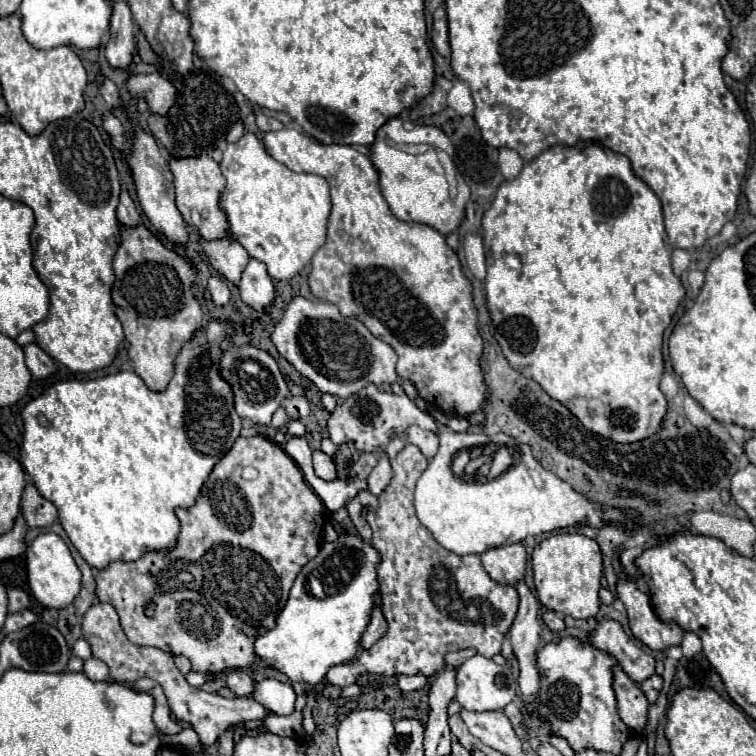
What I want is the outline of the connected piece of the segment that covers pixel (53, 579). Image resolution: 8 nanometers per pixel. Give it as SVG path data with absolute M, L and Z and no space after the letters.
M56 533L38 535L26 549L26 567L28 567L28 585L34 599L42 607L64 609L68 607L80 591L80 571L66 547L66 543Z

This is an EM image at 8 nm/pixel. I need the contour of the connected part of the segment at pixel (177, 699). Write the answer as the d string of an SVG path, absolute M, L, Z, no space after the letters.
M96 603L92 605L82 621L82 635L92 647L92 655L100 661L104 661L110 667L110 677L120 683L134 683L140 677L150 677L158 681L164 687L164 693L168 697L170 711L176 715L178 721L186 721L192 725L192 729L198 733L200 741L206 745L216 743L218 735L238 723L238 721L250 721L250 719L262 719L266 715L266 709L256 703L252 697L234 697L224 699L220 695L206 693L202 689L190 687L184 679L184 675L178 671L178 667L172 661L172 655L156 649L156 647L140 647L128 641L126 633L120 627L118 613L110 603Z

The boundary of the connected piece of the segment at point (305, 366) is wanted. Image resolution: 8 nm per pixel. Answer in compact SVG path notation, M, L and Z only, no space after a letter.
M294 297L278 321L272 343L278 353L308 381L312 381L322 393L346 399L360 391L364 385L394 383L396 375L396 353L382 339L374 337L362 321L354 317L342 317L338 307L326 301L310 301Z

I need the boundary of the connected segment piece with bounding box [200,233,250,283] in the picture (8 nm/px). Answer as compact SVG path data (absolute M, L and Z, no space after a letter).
M226 233L222 239L214 239L214 241L202 241L200 239L200 247L206 253L208 261L212 263L212 267L228 281L238 283L240 275L250 259L250 255L246 253L246 249L234 239L232 233Z

